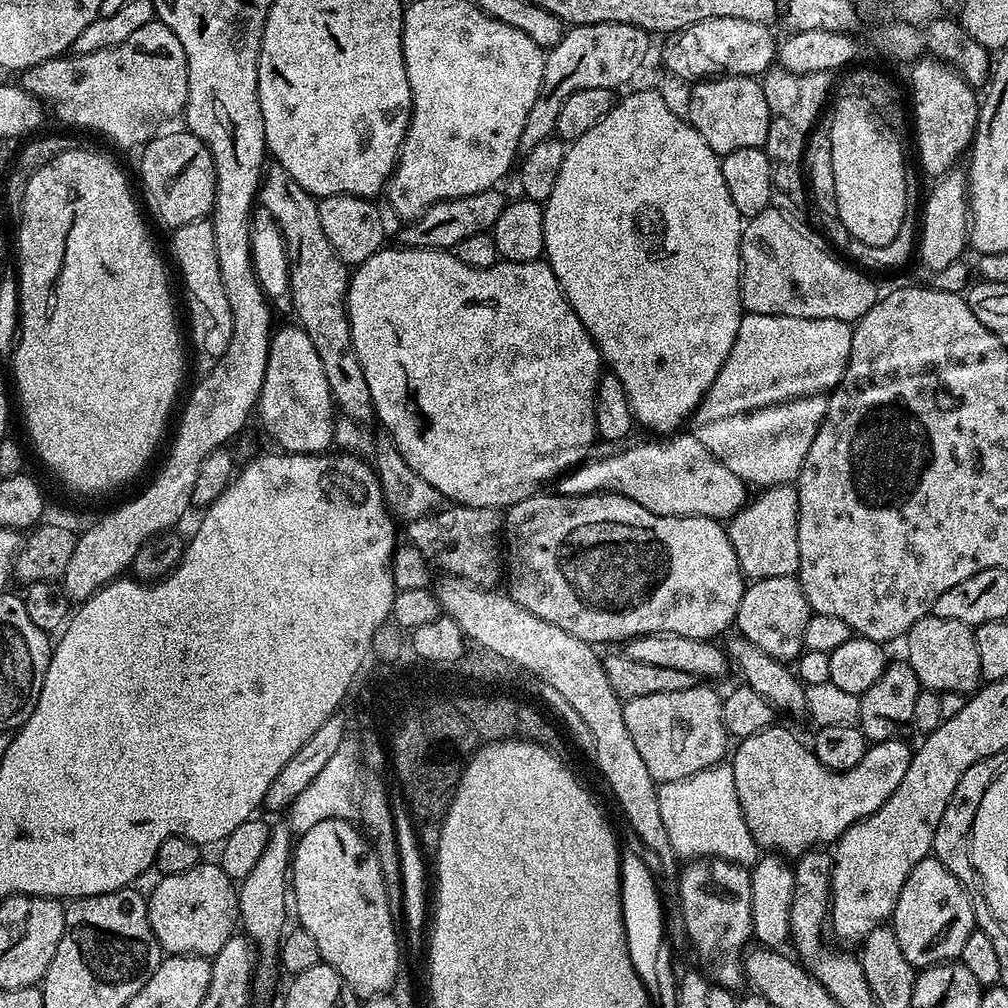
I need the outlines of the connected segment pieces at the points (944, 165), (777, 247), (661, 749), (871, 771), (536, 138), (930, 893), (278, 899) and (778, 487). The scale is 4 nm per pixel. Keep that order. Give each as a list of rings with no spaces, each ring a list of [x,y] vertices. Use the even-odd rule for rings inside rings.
[[[939,58],[917,59],[911,68],[910,116],[914,121],[914,136],[916,132],[916,156],[926,175],[939,178],[953,171],[959,165],[956,163],[960,155],[971,149],[980,113],[978,92],[952,65]]]
[[[771,206],[743,225],[740,234],[740,302],[745,313],[811,320],[861,320],[866,310],[877,302],[875,282],[867,276],[867,271],[859,272],[831,256],[804,231]]]
[[[697,686],[670,694],[646,694],[623,705],[626,729],[655,781],[681,780],[725,759],[730,737],[722,722],[724,701],[712,688]]]
[[[773,726],[763,728],[758,734],[750,734],[739,741],[740,744],[730,756],[734,786],[746,826],[754,838],[757,849],[768,854],[779,854],[784,858],[795,858],[811,848],[835,845],[842,833],[850,830],[860,820],[874,814],[888,801],[890,794],[898,790],[902,778],[912,761],[913,749],[904,745],[903,739],[881,740],[873,743],[862,754],[862,762],[845,772],[835,772],[822,762],[807,743],[804,744],[788,728]]]
[[[577,24],[569,27],[554,47],[544,57],[544,81],[534,106],[530,106],[530,118],[526,118],[526,130],[522,130],[520,152],[534,150],[538,142],[549,139],[556,131],[558,110],[562,102],[583,88],[610,88],[619,90],[627,80],[636,76],[636,71],[648,56],[649,33],[625,24]]]
[[[932,854],[918,862],[918,866],[910,870],[906,882],[902,882],[902,894],[898,894],[898,902],[890,917],[890,926],[894,930],[894,938],[898,938],[902,954],[906,954],[906,962],[910,962],[917,970],[955,961],[962,954],[962,945],[966,943],[966,938],[970,938],[970,934],[978,928],[972,898],[964,889],[963,882],[950,874],[950,870],[946,870],[941,860],[937,860]]]
[[[287,823],[272,824],[266,850],[262,850],[262,858],[258,858],[254,870],[239,881],[240,919],[239,927],[243,935],[252,941],[258,953],[258,963],[252,977],[252,990],[257,997],[268,996],[276,988],[276,972],[278,973],[278,953],[280,941],[284,939],[286,925],[290,920],[290,865],[294,851],[294,835]]]
[[[774,484],[761,492],[761,496],[753,495],[726,524],[734,554],[738,554],[738,566],[749,581],[796,576],[800,570],[796,484]]]

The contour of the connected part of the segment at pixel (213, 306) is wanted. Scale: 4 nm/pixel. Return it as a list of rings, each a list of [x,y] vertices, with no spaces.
[[[211,219],[186,222],[172,236],[172,256],[180,267],[180,280],[188,295],[188,316],[192,319],[192,340],[211,358],[219,358],[230,346],[232,311],[226,286],[222,286],[222,270],[218,270],[218,250],[214,246],[214,226]]]

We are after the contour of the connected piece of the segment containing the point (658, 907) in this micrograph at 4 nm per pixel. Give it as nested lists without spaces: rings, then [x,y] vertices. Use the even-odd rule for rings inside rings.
[[[623,851],[620,860],[620,904],[623,906],[623,926],[626,930],[627,950],[635,972],[646,986],[660,980],[658,964],[665,945],[664,909],[651,867],[634,852]]]

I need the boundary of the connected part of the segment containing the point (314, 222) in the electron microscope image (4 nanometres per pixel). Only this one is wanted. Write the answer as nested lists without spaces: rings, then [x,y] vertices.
[[[275,162],[267,165],[260,181],[258,193],[263,211],[278,226],[286,242],[286,258],[290,270],[290,308],[296,311],[295,319],[310,336],[310,341],[318,350],[329,382],[329,390],[335,407],[343,417],[355,420],[357,424],[367,425],[375,417],[376,407],[370,398],[370,386],[366,374],[362,374],[362,362],[354,354],[350,322],[348,321],[348,282],[349,265],[344,264],[334,254],[326,234],[318,219],[318,203],[282,166]]]

